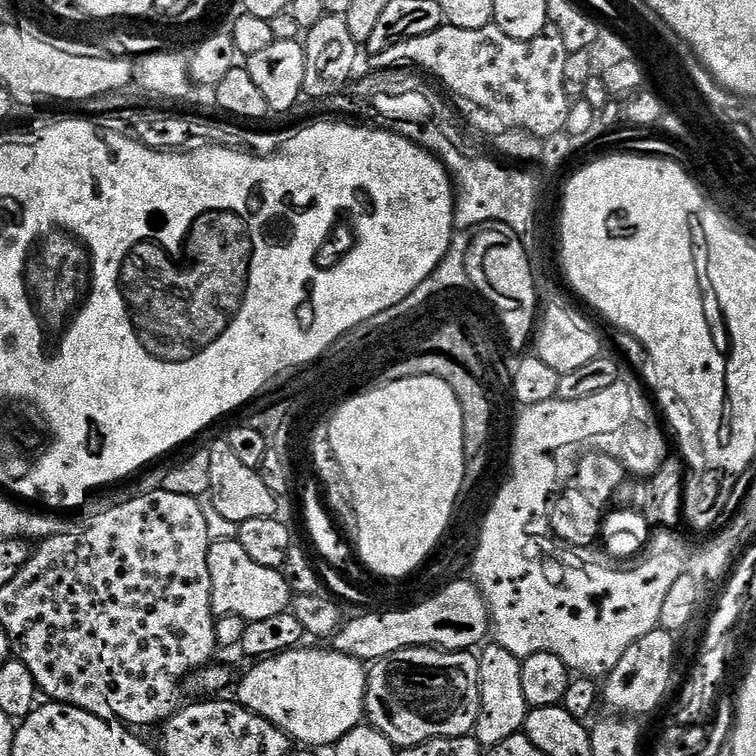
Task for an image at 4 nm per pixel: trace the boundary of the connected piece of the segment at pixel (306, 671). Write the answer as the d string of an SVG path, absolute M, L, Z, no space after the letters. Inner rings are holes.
M308 647L294 648L253 663L241 680L239 677L234 696L243 708L281 728L297 745L316 750L327 744L335 746L365 719L368 668L361 661L327 647Z

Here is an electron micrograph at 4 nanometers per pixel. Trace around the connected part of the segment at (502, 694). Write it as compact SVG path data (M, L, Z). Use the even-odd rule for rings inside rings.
M488 642L479 649L480 661L480 713L474 735L481 749L487 750L506 742L523 729L529 714L526 694L522 690L521 657L510 654L502 645Z

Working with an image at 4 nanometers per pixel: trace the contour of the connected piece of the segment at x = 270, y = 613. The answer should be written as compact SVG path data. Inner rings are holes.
M218 540L208 547L210 566L210 590L212 591L212 615L237 616L244 621L262 622L262 618L274 618L274 614L289 611L292 590L286 584L281 569L261 566L250 559L237 540Z

